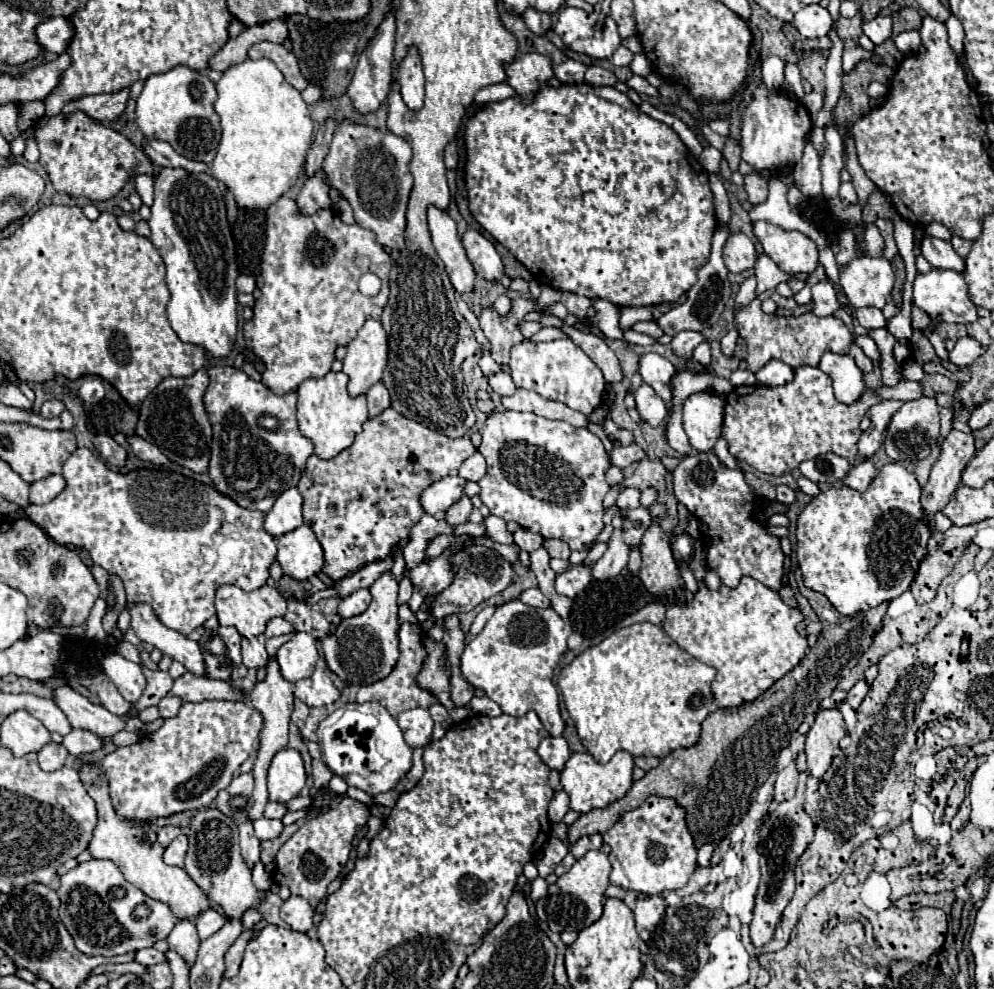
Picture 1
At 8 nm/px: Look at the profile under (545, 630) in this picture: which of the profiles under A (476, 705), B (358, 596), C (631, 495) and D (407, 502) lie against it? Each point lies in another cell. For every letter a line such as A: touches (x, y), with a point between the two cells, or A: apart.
A: touches (495, 702)
B: apart
C: apart
D: apart

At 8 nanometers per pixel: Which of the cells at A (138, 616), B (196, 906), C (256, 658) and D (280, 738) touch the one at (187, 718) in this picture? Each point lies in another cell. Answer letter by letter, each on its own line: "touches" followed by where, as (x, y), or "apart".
A: apart
B: touches (113, 805)
C: apart
D: touches (259, 731)

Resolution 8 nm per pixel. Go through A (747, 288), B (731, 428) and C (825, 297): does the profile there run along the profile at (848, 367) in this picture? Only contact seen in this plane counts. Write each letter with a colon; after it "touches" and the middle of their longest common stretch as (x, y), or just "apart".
A: apart
B: touches (834, 392)
C: apart

